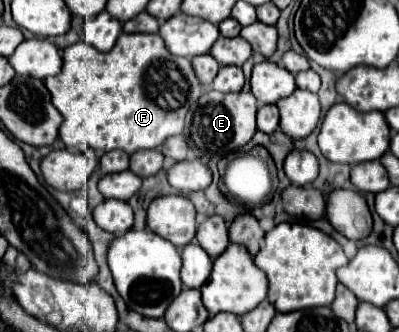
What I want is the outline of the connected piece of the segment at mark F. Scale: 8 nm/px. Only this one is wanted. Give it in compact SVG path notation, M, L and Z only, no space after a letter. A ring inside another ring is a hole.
M121 34L111 52L101 54L87 42L77 42L63 50L63 70L57 76L45 80L53 106L61 112L63 124L59 138L67 148L87 144L97 152L109 152L115 148L133 154L137 150L153 150L165 142L165 138L183 134L183 120L191 104L201 96L201 84L193 72L189 58L179 58L165 50L159 34Z

